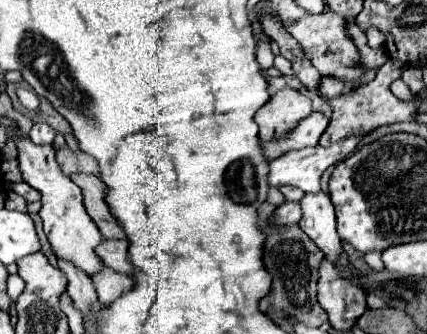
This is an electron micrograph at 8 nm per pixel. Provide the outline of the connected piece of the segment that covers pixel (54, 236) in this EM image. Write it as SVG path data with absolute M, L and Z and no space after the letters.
M23 138L23 140L17 140L17 148L19 148L17 160L19 160L23 180L29 186L37 188L43 196L41 198L43 208L39 216L41 216L43 231L51 244L53 254L59 256L61 260L73 262L73 266L77 266L89 278L93 278L105 268L101 258L97 258L95 254L95 248L103 242L103 238L97 226L93 224L93 220L89 218L89 214L85 214L85 206L81 202L81 188L77 188L75 182L69 180L61 172L53 154L53 146L37 146L29 138Z

